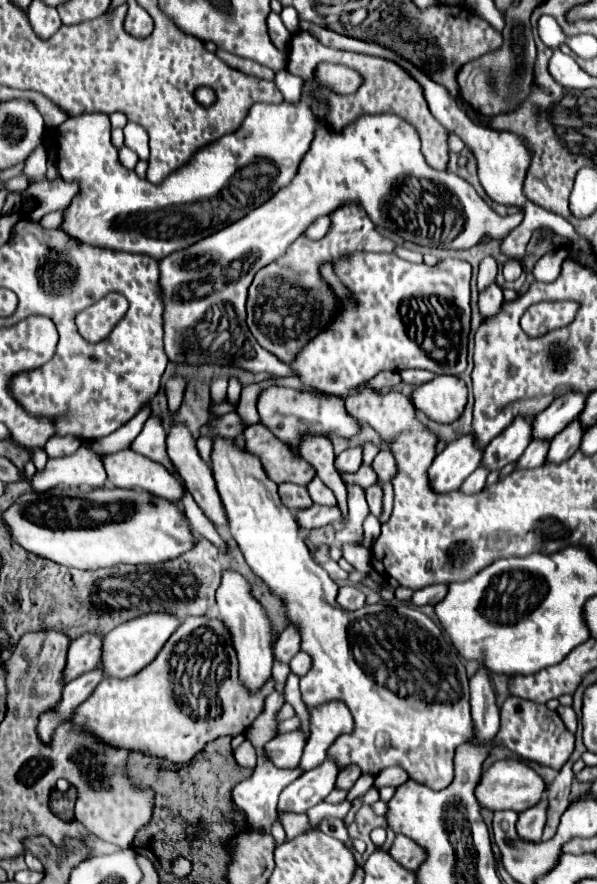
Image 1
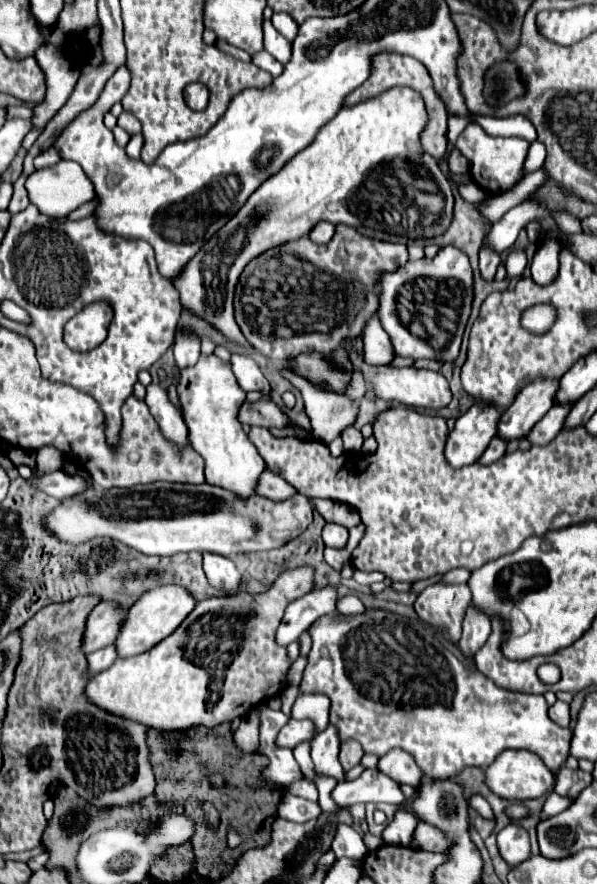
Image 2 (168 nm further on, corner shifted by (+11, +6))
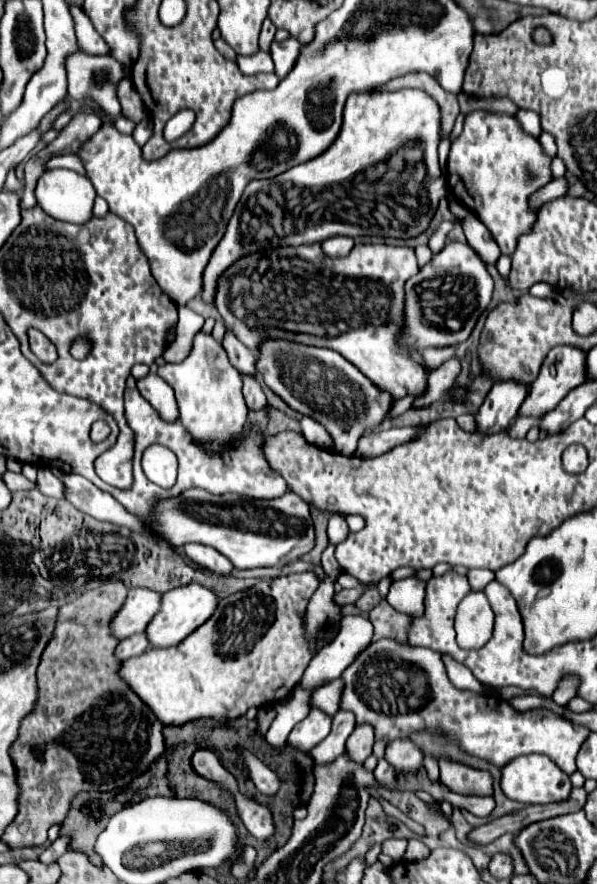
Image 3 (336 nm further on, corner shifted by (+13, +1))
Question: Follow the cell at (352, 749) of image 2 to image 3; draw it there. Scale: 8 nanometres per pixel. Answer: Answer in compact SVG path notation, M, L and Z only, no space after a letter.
M367 723L357 725L355 731L351 733L351 737L347 739L347 753L351 755L353 761L363 763L371 755L373 743L375 743L375 731L373 731L373 727L367 725Z

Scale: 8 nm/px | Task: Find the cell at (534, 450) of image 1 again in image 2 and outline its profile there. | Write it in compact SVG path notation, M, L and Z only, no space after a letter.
M553 406L535 426L533 430L529 432L529 436L525 436L531 444L549 444L557 434L559 434L559 428L567 416L567 410L571 406Z

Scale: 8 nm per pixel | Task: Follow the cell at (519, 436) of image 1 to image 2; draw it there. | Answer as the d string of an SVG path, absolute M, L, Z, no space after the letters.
M535 380L527 384L515 396L515 402L501 412L501 418L497 424L497 438L511 442L529 434L531 428L553 406L553 394L557 386L559 386L557 380Z

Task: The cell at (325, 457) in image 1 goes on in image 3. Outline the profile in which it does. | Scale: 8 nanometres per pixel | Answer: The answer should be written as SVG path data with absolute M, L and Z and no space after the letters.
M243 375L243 397L247 401L247 407L253 411L265 407L265 393L261 391L255 375Z

